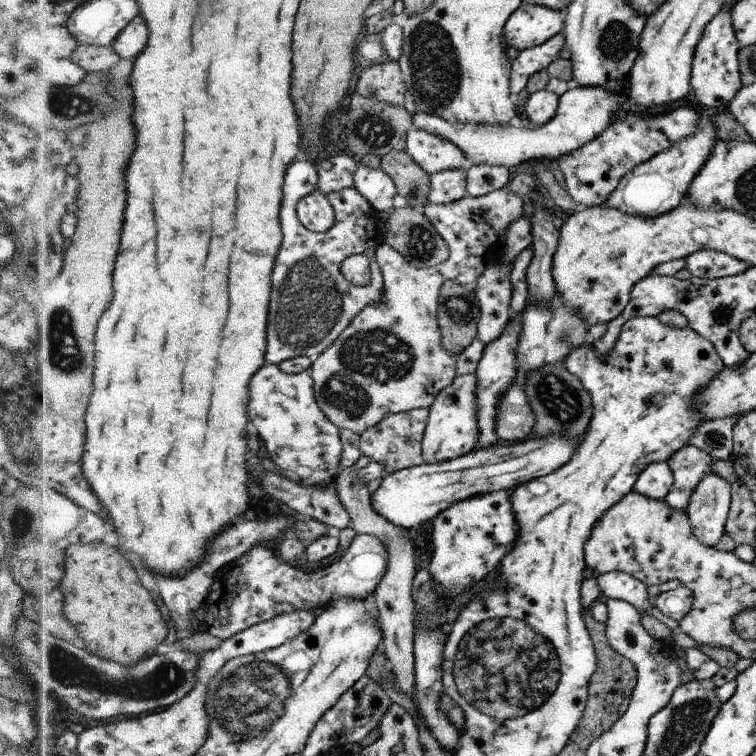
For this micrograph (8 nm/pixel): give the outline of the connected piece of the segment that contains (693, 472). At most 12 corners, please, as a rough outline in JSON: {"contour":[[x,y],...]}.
{"contour":[[686,445],[666,460],[674,484],[664,499],[686,510],[714,459]]}

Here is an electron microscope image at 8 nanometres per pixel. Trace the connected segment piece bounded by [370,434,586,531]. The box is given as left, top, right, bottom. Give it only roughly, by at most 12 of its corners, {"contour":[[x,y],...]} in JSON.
{"contour":[[586,434],[535,436],[384,475],[374,512],[407,528],[564,466]]}

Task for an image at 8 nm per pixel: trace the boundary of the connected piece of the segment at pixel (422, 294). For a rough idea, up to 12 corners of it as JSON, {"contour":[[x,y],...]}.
{"contour":[[377,249],[385,301],[309,368],[358,434],[429,408],[457,376],[437,267]]}

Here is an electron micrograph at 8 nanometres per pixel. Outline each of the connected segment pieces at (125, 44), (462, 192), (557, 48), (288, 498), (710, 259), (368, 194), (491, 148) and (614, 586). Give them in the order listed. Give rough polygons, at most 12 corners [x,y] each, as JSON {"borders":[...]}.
{"borders":[[[144,16],[115,41],[122,58],[138,58],[150,42]],[[462,168],[432,174],[429,203],[450,204],[468,194]],[[558,33],[536,48],[515,53],[512,87],[518,94],[530,76],[549,68],[566,47]],[[274,472],[264,484],[280,503],[334,532],[351,525],[335,486],[304,486]],[[717,250],[684,258],[692,277],[717,279],[749,267],[742,259]],[[357,163],[353,176],[379,212],[393,209],[396,183],[381,168]],[[571,84],[540,128],[413,126],[450,139],[476,166],[555,165],[612,125],[624,94]],[[620,571],[595,575],[603,599],[648,610],[647,586]]]}

